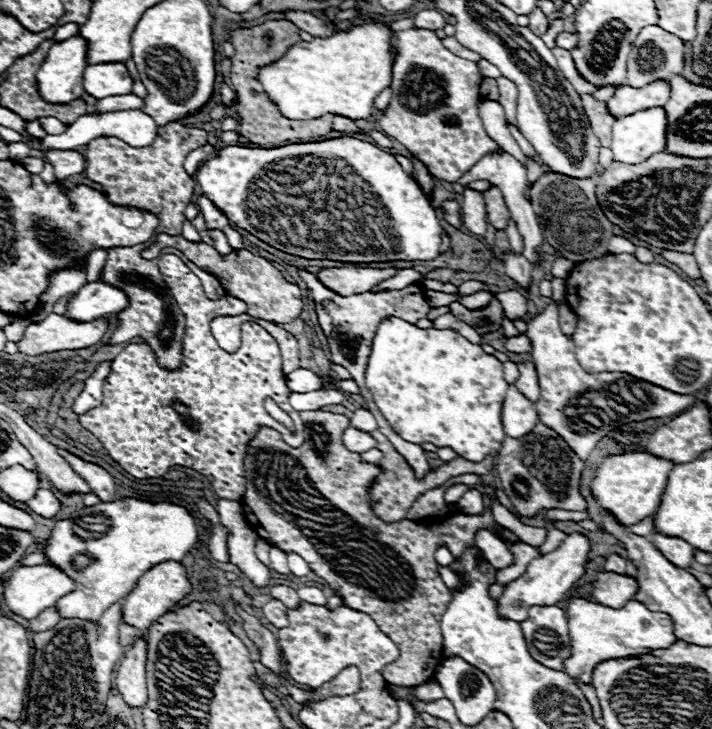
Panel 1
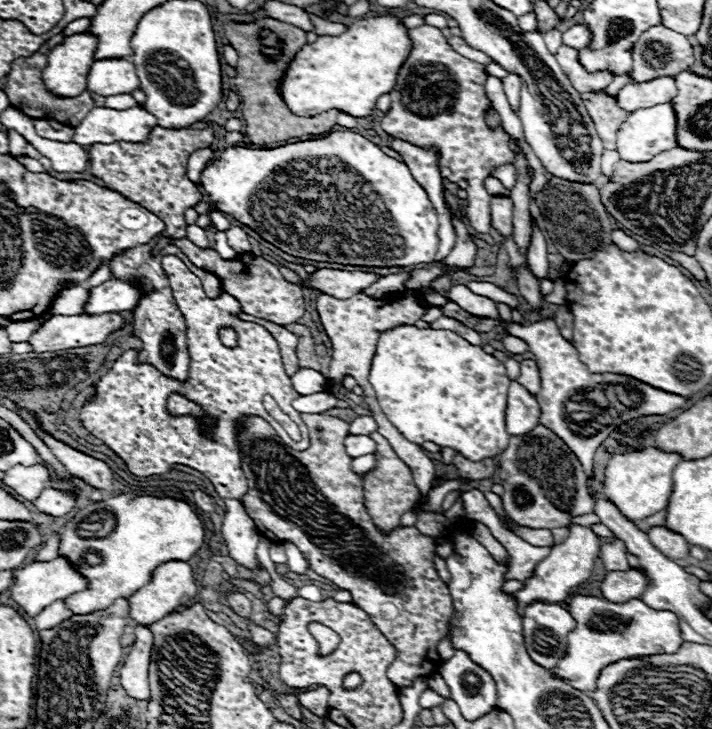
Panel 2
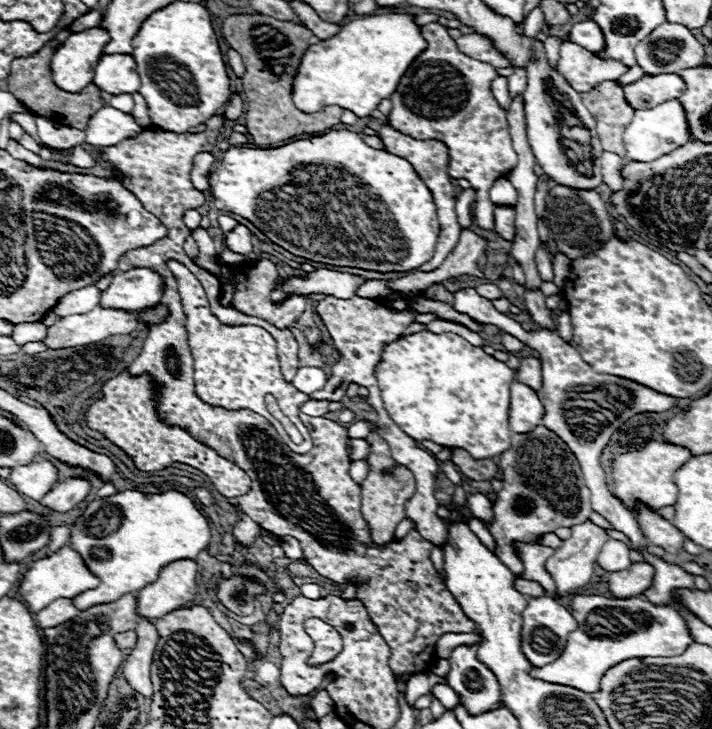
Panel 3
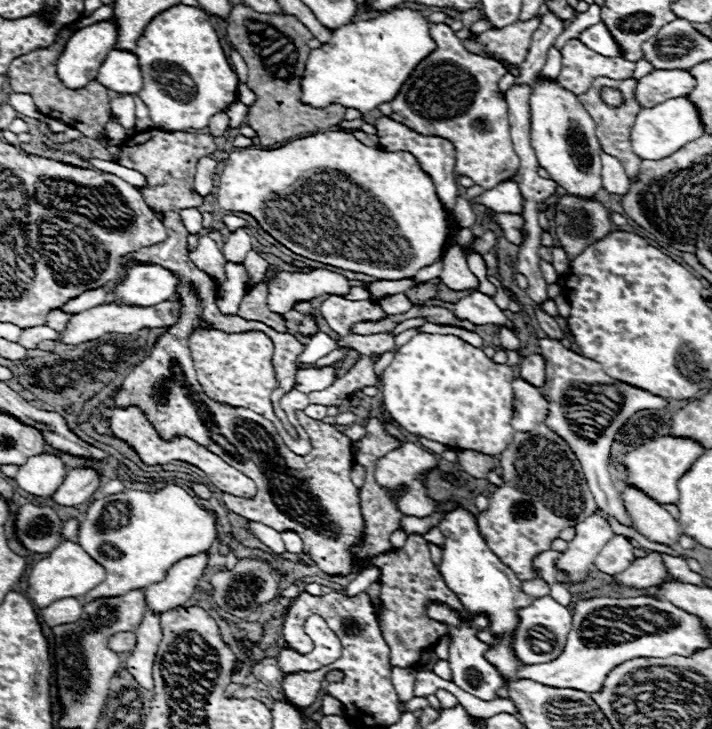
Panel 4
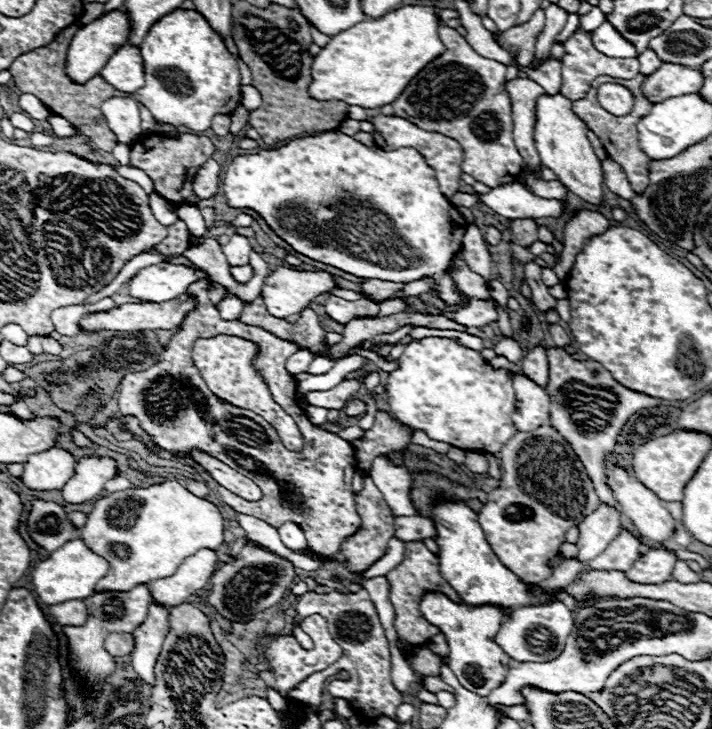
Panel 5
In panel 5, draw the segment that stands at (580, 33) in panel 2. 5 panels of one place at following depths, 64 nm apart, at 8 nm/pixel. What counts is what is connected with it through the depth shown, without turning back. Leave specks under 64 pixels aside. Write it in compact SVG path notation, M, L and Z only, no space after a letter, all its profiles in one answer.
M604 22L596 30L592 30L592 44L596 46L596 50L600 50L602 54L608 54L612 58L636 56L636 48L630 42L626 42L608 22Z

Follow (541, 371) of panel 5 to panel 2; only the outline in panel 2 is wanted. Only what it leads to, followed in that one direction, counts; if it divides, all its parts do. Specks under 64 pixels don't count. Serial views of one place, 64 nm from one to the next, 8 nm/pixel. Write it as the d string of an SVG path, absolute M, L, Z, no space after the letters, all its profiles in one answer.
M534 360L520 362L520 376L516 382L520 382L524 388L528 388L534 396L540 392L540 374L538 374L538 366Z

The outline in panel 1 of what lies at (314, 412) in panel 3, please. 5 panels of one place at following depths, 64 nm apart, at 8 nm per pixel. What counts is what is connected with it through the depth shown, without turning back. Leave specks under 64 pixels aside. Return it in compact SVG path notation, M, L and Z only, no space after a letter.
M312 390L312 392L290 392L288 396L290 404L302 412L302 410L320 410L324 404L340 404L344 400L344 394L338 390Z

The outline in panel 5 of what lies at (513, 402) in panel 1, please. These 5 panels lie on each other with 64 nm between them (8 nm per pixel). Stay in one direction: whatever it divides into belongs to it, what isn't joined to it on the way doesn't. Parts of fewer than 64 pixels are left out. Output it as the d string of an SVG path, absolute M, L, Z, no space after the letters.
M522 374L512 376L512 386L516 392L516 410L520 416L514 418L514 426L520 432L532 432L548 422L550 418L550 398L542 386L536 386L530 378Z

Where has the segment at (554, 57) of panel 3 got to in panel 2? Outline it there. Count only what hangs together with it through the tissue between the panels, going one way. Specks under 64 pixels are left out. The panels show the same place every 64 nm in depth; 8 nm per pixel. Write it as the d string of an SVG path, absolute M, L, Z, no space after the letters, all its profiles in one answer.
M552 28L552 30L544 32L544 42L546 42L548 50L550 50L552 54L556 54L556 50L558 50L560 44L562 44L562 32L560 32L558 28Z

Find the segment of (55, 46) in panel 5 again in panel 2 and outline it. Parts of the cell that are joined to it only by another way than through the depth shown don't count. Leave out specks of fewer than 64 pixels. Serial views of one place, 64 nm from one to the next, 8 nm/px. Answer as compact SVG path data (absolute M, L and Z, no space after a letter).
M58 34L58 36L50 38L36 54L28 56L28 58L18 58L16 62L12 62L12 68L10 68L8 76L6 76L6 86L4 86L2 90L6 92L10 104L12 104L16 110L20 110L20 112L24 112L26 116L30 116L30 118L58 120L58 122L62 122L62 124L66 124L66 126L76 126L76 124L80 124L80 120L94 108L94 100L90 98L90 92L86 90L84 94L80 94L80 96L76 96L76 98L56 98L56 96L52 96L52 94L44 88L42 78L40 78L40 74L42 74L42 70L44 70L44 66L46 66L46 56L48 56L48 52L50 52L56 44L60 44L62 40L64 40L64 38Z

